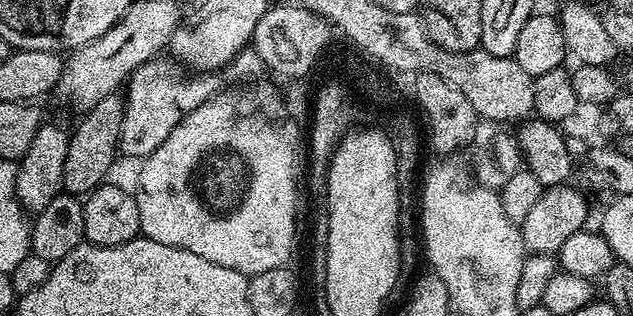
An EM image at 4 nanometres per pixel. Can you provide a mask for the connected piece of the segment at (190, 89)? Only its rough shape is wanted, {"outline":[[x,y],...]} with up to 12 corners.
{"outline":[[150,59],[124,84],[121,154],[141,161],[223,90]]}

